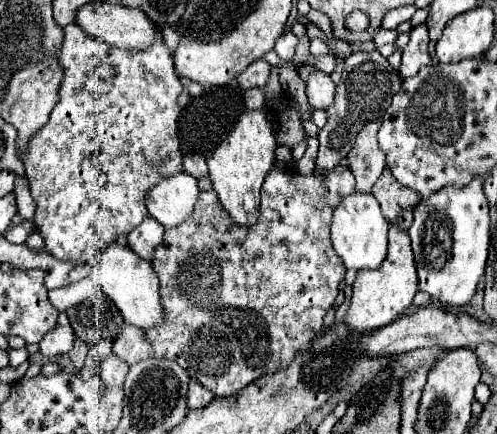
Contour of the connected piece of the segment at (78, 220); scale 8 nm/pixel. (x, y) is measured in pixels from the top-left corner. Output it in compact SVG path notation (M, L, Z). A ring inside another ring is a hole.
M72 23L64 29L58 65L64 69L58 91L60 99L48 123L28 141L20 161L36 203L34 225L44 237L48 251L60 261L84 265L90 263L102 247L114 243L120 233L130 233L148 215L144 195L150 185L156 185L160 177L182 171L177 133L180 107L176 101L184 87L162 37L146 49L126 51L110 47L98 41L98 37L86 37L86 33Z

